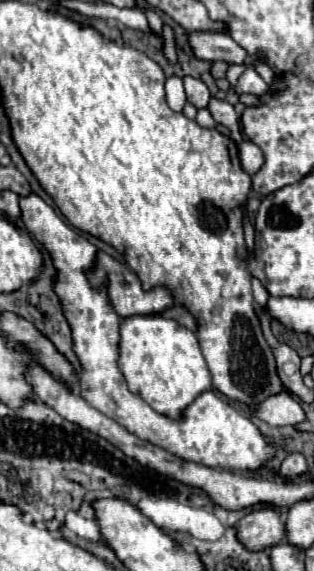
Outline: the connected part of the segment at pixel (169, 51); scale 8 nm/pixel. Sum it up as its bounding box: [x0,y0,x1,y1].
[163,25,177,64]

